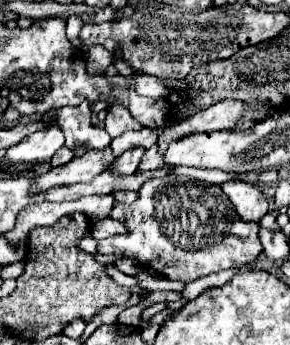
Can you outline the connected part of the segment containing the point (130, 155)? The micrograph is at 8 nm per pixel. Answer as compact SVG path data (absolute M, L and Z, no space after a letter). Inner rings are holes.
M136 146L136 148L126 150L126 152L114 162L114 170L116 170L116 172L122 172L124 176L134 174L136 168L138 168L138 164L140 164L140 160L142 160L142 156L144 156L144 152L146 152L146 148L142 148L142 146Z

